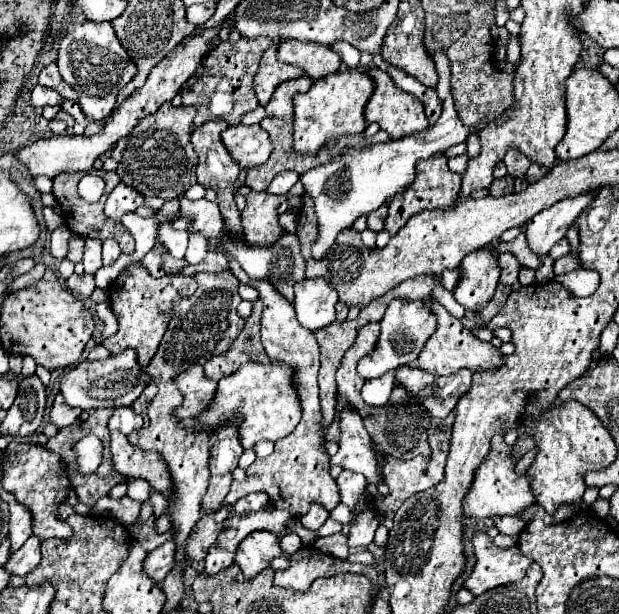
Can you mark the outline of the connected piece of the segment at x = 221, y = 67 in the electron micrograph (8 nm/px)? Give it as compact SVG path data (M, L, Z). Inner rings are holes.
M237 39L235 43L221 41L199 65L193 79L185 83L181 89L183 105L193 105L197 109L195 125L203 125L205 121L225 119L229 125L239 125L241 117L253 111L259 101L253 91L253 77L257 73L261 55L269 47L279 47L279 39Z

